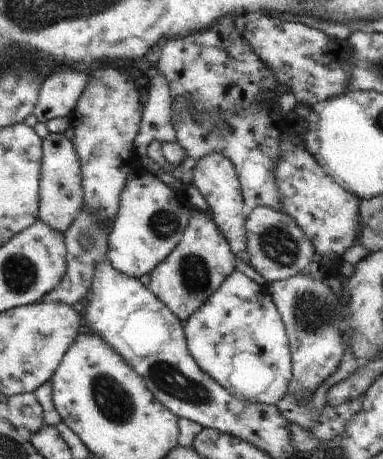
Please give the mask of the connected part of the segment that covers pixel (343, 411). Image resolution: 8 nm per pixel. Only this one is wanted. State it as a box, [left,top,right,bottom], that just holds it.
[312,398,362,443]

